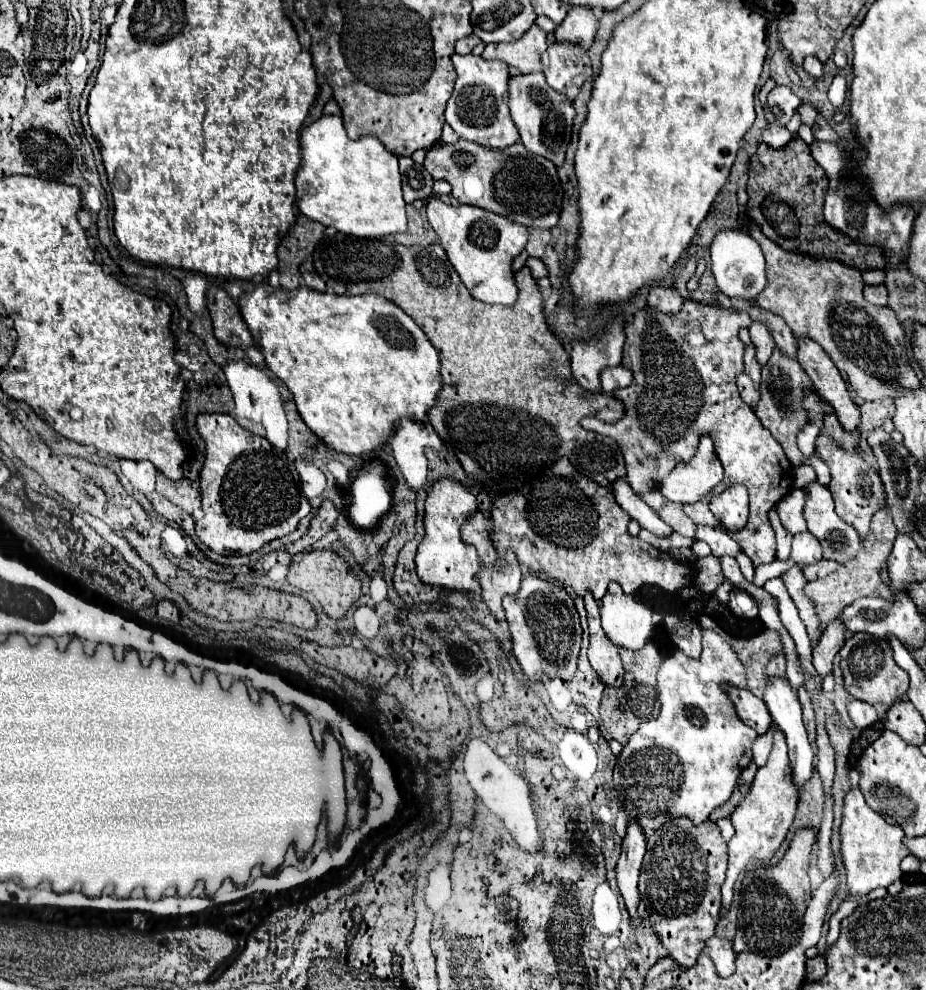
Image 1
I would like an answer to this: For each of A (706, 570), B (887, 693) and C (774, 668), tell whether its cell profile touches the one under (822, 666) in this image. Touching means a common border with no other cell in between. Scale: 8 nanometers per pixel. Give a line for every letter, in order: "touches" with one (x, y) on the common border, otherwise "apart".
A: apart
B: touches (841, 645)
C: apart

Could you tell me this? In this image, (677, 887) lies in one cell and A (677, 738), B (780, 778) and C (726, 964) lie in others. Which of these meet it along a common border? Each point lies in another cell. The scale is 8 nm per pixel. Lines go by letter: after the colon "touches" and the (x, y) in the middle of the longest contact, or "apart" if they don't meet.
A: touches (680, 818)
B: touches (724, 879)
C: touches (704, 943)

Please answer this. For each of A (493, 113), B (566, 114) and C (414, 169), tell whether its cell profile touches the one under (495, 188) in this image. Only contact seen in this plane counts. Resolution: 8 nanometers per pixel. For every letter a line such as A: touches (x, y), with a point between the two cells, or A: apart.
A: touches (487, 147)
B: touches (536, 154)
C: touches (427, 171)

